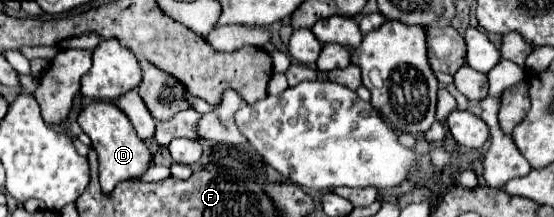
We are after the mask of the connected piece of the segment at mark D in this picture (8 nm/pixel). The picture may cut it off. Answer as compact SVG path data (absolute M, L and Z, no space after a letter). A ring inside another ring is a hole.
M90 102L78 114L78 124L84 130L84 134L90 136L92 148L98 152L100 186L102 186L104 194L110 194L118 182L140 176L150 168L152 154L150 154L148 146L136 136L136 130L134 130L132 122L128 120L128 116L116 104Z

